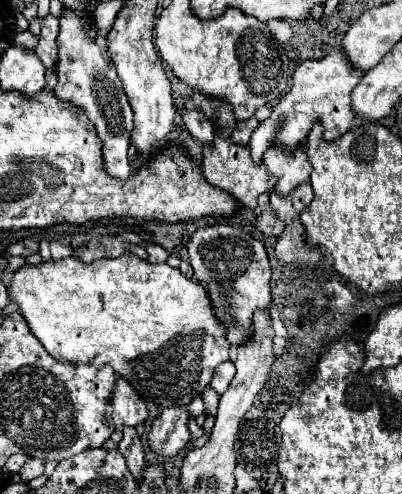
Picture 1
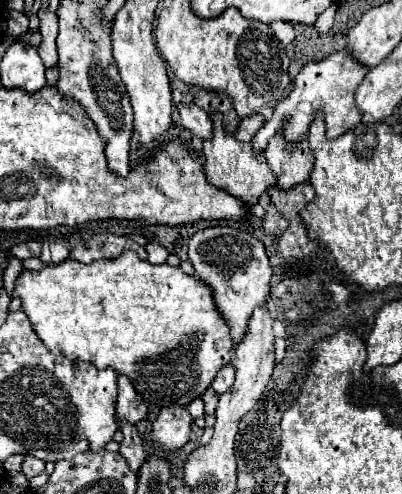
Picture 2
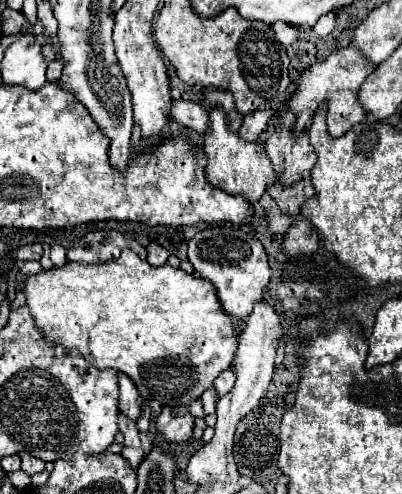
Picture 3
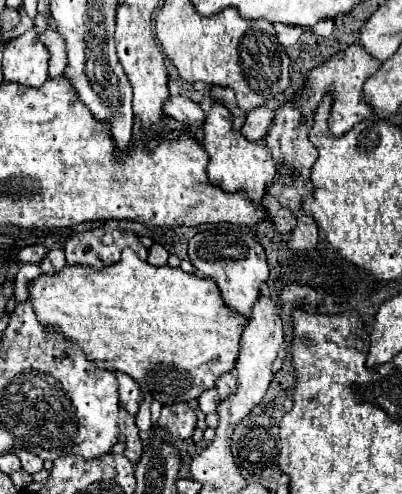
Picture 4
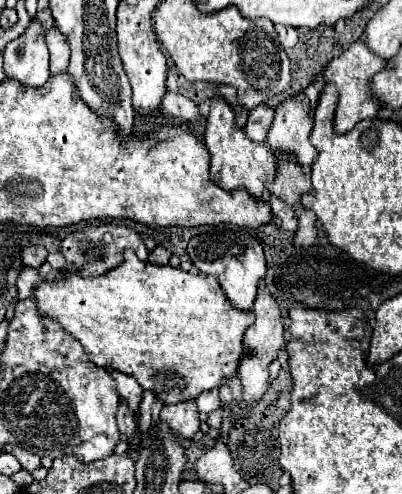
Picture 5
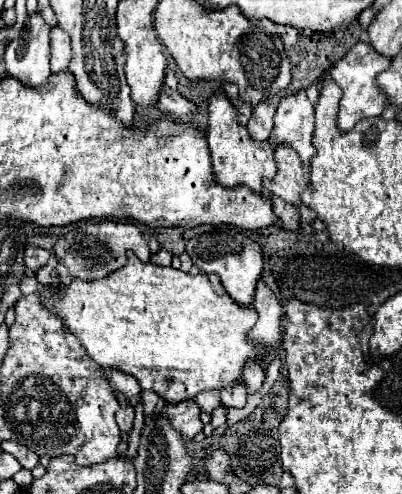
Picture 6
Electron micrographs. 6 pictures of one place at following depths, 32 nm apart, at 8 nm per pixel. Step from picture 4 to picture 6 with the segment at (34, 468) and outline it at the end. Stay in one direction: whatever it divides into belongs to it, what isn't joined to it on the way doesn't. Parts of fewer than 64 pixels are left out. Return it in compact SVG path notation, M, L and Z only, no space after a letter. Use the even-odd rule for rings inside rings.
M2 442L2 450L4 452L8 452L8 454L12 454L26 470L32 470L32 468L36 468L38 466L38 454L34 454L32 450L28 450L26 446L22 446L22 444L16 444L16 442Z

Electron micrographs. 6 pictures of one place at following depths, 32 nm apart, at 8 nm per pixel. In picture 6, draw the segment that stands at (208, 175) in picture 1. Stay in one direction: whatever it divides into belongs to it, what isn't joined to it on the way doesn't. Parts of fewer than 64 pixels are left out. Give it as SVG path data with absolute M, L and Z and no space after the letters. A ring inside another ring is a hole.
M214 94L210 98L210 116L208 116L208 130L206 140L212 154L212 176L218 184L226 188L246 186L256 194L262 194L264 180L270 180L276 174L276 162L274 162L274 148L268 142L256 142L250 138L246 126L238 124L236 110L228 102L226 96ZM270 168L274 170L270 174Z

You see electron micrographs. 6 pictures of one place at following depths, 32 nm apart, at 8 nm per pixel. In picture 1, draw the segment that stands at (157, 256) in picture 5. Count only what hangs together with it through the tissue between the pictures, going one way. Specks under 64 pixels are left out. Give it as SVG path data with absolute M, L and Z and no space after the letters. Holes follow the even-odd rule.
M146 244L146 252L148 252L148 262L152 262L152 264L166 262L168 256L170 256L170 254L168 254L162 246L158 246L158 244Z

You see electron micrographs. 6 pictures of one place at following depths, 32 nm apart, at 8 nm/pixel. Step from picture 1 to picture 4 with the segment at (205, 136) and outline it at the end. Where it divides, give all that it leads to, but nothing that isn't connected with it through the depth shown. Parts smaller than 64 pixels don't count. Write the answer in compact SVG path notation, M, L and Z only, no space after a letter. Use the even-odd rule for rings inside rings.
M170 96L166 102L166 114L192 128L204 128L206 122L206 112L184 96Z

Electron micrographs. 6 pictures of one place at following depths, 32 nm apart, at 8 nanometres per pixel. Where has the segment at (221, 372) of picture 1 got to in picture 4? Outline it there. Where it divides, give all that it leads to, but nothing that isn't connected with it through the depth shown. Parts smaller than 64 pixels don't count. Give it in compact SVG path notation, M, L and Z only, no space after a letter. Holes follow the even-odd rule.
M228 372L228 374L220 376L220 380L216 382L216 390L218 390L220 398L230 396L234 388L236 388L236 374L234 374L234 372Z

